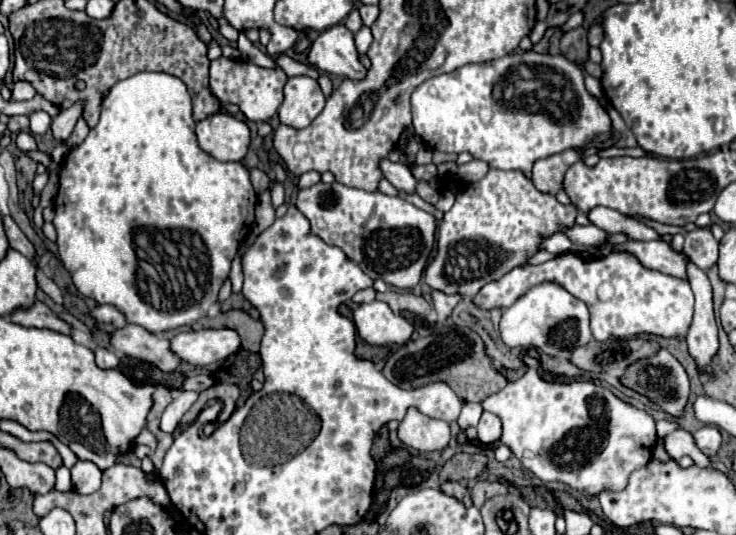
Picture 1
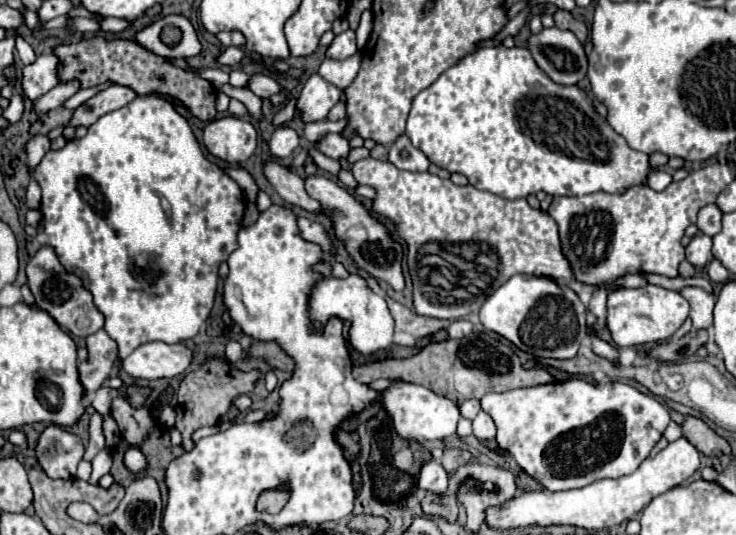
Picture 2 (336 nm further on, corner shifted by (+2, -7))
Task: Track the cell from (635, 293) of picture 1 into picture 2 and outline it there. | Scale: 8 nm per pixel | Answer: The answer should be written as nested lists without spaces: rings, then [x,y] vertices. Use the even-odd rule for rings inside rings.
[[[647,285],[643,289],[619,289],[607,301],[607,327],[619,347],[635,347],[669,339],[687,319],[689,303],[669,289]]]

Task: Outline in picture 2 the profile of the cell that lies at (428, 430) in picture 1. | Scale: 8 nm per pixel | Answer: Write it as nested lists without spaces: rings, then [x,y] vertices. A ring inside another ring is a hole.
[[[429,461],[423,465],[421,473],[419,473],[419,481],[417,485],[427,491],[427,493],[435,493],[435,495],[445,495],[447,493],[447,471],[437,463],[437,461]]]

